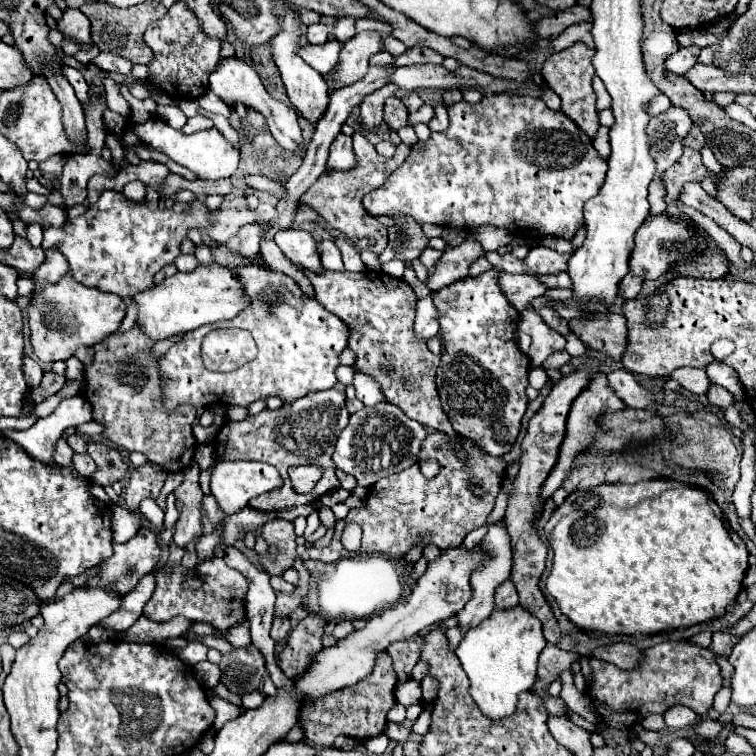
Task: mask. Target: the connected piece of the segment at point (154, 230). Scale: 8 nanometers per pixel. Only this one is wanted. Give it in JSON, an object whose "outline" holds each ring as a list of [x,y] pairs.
{"outline":[[[107,190],[79,218],[67,220],[67,224],[63,224],[61,228],[47,228],[41,246],[45,250],[57,248],[69,260],[73,278],[77,282],[99,288],[103,292],[113,292],[113,294],[121,296],[123,300],[127,300],[135,292],[143,292],[153,286],[153,276],[181,254],[181,242],[187,238],[189,230],[195,228],[205,234],[211,226],[213,226],[213,212],[207,208],[207,204],[203,200],[195,200],[183,212],[175,212],[173,208],[167,208],[167,206],[165,208],[159,206],[159,208],[151,210],[145,200],[143,202],[127,200],[121,192]]]}

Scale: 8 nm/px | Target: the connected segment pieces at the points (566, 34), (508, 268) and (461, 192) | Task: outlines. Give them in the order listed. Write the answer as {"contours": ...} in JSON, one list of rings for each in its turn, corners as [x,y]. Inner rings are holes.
{"contours":[[[[581,22],[581,24],[573,24],[569,28],[565,28],[559,36],[553,36],[549,46],[551,52],[561,52],[565,48],[569,48],[575,42],[585,42],[587,46],[593,48],[593,38],[591,38],[591,22]]],[[[485,252],[485,258],[501,271],[513,274],[529,274],[522,260],[515,258],[510,252],[499,256],[497,252]]],[[[503,92],[503,94],[495,94],[495,96],[485,96],[481,102],[471,104],[467,100],[461,100],[457,104],[451,104],[449,108],[449,128],[445,132],[433,132],[431,138],[427,142],[417,142],[411,146],[411,154],[407,156],[405,164],[401,168],[397,168],[383,186],[371,190],[369,194],[365,194],[363,198],[363,208],[371,214],[371,216],[411,216],[419,226],[421,224],[437,224],[443,228],[457,228],[457,230],[471,230],[477,226],[497,226],[497,228],[505,228],[513,238],[521,238],[521,240],[539,240],[545,236],[557,236],[557,238],[565,238],[571,240],[575,236],[575,232],[583,226],[583,204],[597,196],[603,180],[605,180],[605,172],[607,172],[607,160],[603,160],[597,150],[593,148],[593,140],[561,110],[551,110],[545,106],[543,100],[533,98],[533,96],[521,96],[521,94],[513,94],[513,92]]]]}

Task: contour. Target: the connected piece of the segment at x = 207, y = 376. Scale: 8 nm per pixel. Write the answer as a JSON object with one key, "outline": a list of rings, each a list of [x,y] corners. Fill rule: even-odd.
{"outline":[[[247,264],[235,268],[237,280],[241,282],[243,290],[249,294],[251,304],[239,312],[233,320],[229,320],[229,328],[245,328],[251,332],[253,340],[257,340],[259,354],[255,360],[243,364],[241,368],[233,372],[211,372],[203,366],[199,360],[199,344],[201,340],[215,328],[225,328],[223,324],[207,324],[203,328],[197,328],[195,332],[187,332],[181,336],[179,342],[175,342],[161,358],[159,358],[159,372],[163,380],[163,404],[167,410],[175,410],[179,404],[193,404],[197,410],[209,408],[211,404],[223,404],[223,406],[249,406],[255,400],[263,400],[267,396],[279,396],[283,402],[295,402],[301,396],[307,396],[309,392],[321,392],[327,388],[333,388],[337,384],[335,370],[341,364],[339,354],[347,348],[347,326],[331,312],[327,312],[315,298],[303,294],[299,284],[289,278],[283,272],[275,272],[267,266],[259,264]]]}

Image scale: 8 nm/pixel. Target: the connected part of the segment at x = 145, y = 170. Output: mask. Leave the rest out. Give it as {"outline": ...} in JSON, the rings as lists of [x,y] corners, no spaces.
{"outline":[[[141,160],[139,164],[125,164],[121,174],[117,174],[117,190],[123,190],[123,186],[131,180],[141,180],[145,186],[151,186],[153,190],[161,190],[165,184],[165,178],[169,176],[169,168],[165,164],[157,162],[145,162]]]}

